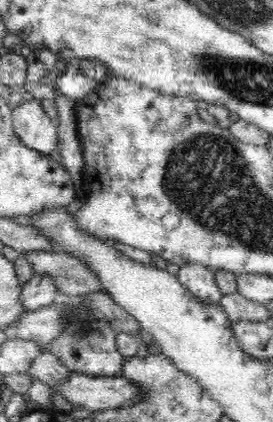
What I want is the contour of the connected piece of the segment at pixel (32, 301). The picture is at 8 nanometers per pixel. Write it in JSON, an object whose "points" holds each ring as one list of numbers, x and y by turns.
{"points":[[32,276,21,286,20,304,22,311,36,311,48,307,56,297,54,280,48,276]]}

